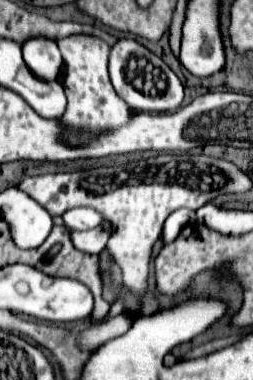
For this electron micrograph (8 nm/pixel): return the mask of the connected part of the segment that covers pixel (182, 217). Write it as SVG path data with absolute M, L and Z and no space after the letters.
M177 209L177 211L173 211L173 213L167 217L165 225L163 225L163 233L161 233L163 245L175 241L177 235L179 235L179 231L181 231L191 219L195 221L195 213L193 213L191 209Z

